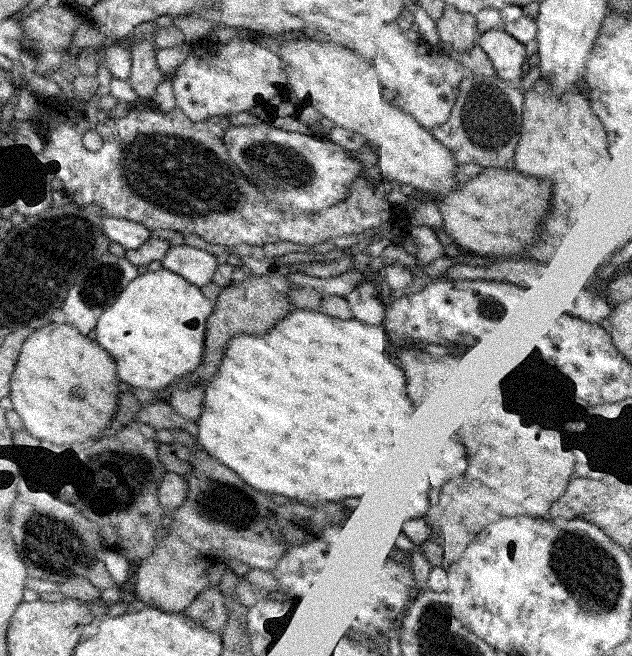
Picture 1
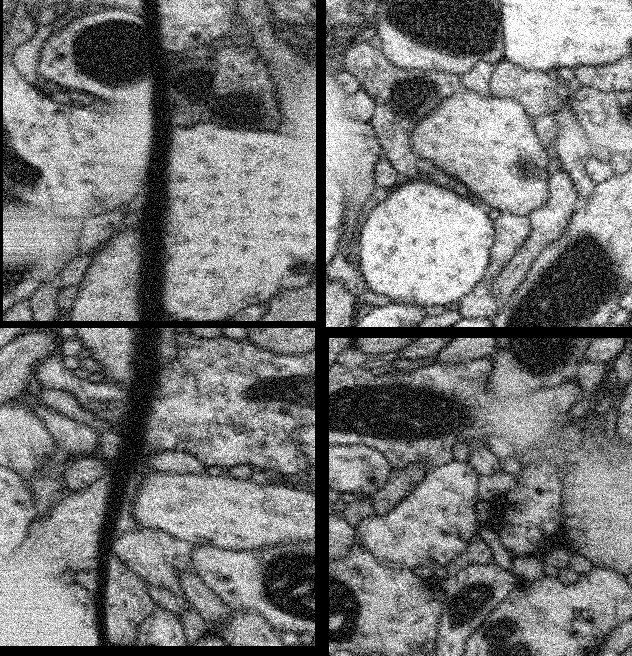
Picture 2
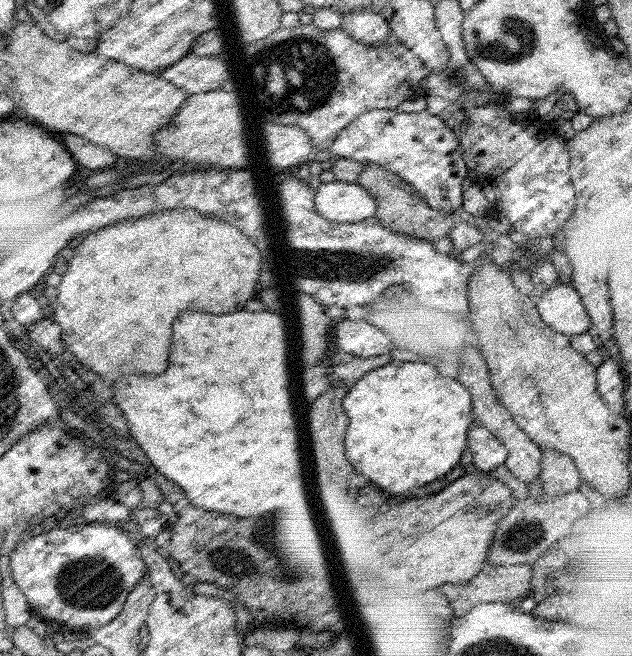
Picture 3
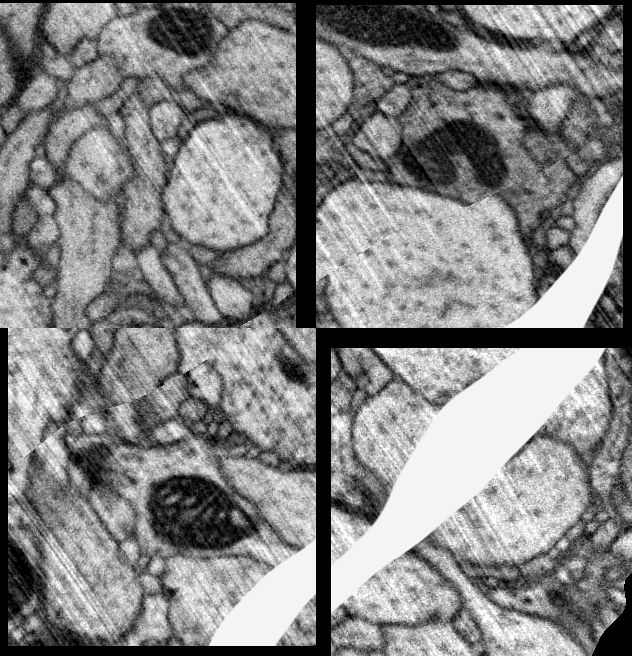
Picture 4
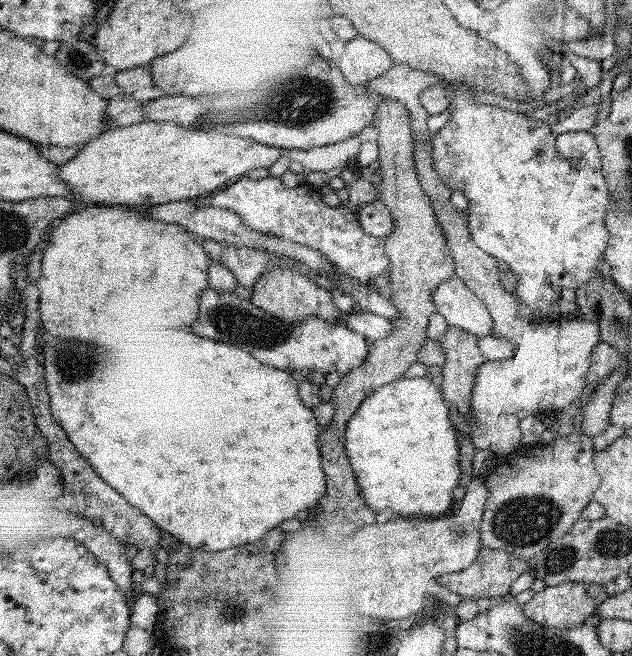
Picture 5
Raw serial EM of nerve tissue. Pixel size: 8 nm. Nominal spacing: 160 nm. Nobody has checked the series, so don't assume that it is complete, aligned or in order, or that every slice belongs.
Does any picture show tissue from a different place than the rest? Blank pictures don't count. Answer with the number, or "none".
none

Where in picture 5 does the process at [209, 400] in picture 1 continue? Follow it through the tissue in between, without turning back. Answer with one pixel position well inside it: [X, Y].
[212, 447]

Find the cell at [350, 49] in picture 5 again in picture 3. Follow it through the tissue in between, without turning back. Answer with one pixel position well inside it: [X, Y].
[370, 28]

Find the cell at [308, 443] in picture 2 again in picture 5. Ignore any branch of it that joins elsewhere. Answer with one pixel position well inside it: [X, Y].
[376, 219]

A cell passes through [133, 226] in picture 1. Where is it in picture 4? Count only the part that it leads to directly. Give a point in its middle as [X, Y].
[150, 258]

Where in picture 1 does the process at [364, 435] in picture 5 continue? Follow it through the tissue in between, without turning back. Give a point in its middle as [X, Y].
[155, 325]

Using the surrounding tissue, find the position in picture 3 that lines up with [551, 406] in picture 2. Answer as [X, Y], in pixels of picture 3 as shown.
[544, 279]

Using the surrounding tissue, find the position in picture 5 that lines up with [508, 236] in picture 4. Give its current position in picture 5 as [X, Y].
[173, 517]

